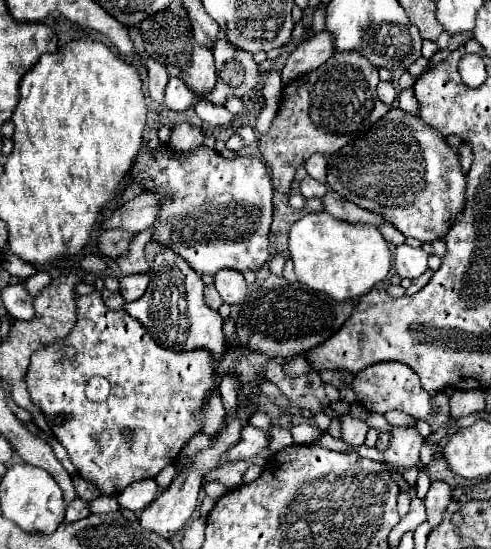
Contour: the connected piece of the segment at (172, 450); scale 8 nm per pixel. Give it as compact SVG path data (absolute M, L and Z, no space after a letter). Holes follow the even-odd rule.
M93 290L91 294L85 294L85 296L77 296L75 302L77 302L77 322L75 322L75 328L69 332L71 336L67 336L67 340L59 340L55 344L39 348L31 356L31 364L27 370L29 394L31 394L33 404L37 404L41 408L41 412L45 414L47 424L51 426L55 438L65 446L65 450L67 450L71 462L75 464L75 468L79 470L79 474L87 480L93 480L105 496L117 496L119 492L123 492L129 484L133 484L137 480L155 478L167 464L173 464L179 458L179 454L181 454L183 446L189 442L189 438L199 432L199 424L195 422L193 414L197 412L197 408L203 406L203 400L209 396L211 386L217 384L217 378L221 378L223 372L231 372L239 380L239 384L243 384L243 392L239 394L241 402L247 402L255 394L253 380L257 380L257 376L265 374L265 362L269 356L259 356L257 352L253 352L253 354L243 352L239 348L239 342L235 340L235 326L233 326L231 318L225 320L223 330L225 330L227 340L233 346L225 352L223 362L215 364L215 360L211 360L211 354L203 352L203 350L175 354L175 352L169 352L165 348L157 346L151 340L151 336L147 336L147 332L139 324L139 320L129 316L127 310L107 308L99 290ZM61 344L69 344L77 350L73 360L61 356L61 352L59 352ZM93 376L103 376L109 380L111 394L109 394L107 402L87 400L85 386L87 386L89 378L93 378ZM57 414L65 414L65 422L61 426L57 426L53 422ZM127 430L131 430L129 442L125 440Z

